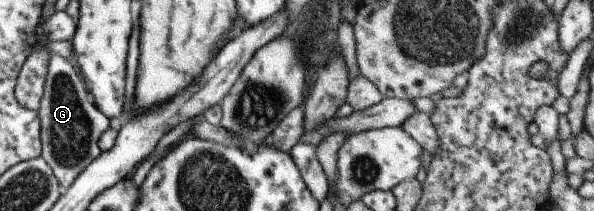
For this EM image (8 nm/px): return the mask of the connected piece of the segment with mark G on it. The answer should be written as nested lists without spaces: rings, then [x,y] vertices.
[[[51,53],[47,62],[46,77],[43,85],[37,116],[40,122],[39,142],[41,143],[40,157],[50,166],[53,176],[61,190],[65,190],[75,177],[93,162],[102,150],[97,146],[97,140],[102,132],[109,127],[109,120],[103,116],[94,104],[87,100],[87,93],[82,81],[78,78],[68,59],[56,53]]]

